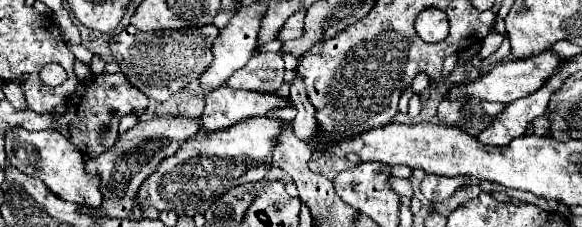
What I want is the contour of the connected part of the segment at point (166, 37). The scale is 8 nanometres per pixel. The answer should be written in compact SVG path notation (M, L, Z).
M129 25L111 39L109 49L117 63L121 65L121 71L125 73L129 83L133 83L133 87L137 87L153 101L167 101L173 93L183 89L187 83L199 79L203 71L207 71L207 67L213 61L211 47L217 35L219 29L215 25L169 29L157 33L143 33Z

